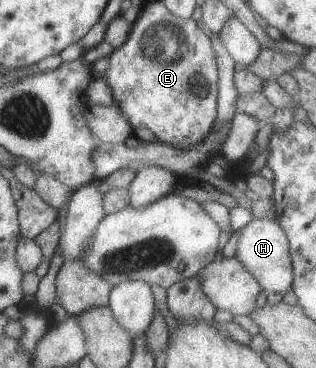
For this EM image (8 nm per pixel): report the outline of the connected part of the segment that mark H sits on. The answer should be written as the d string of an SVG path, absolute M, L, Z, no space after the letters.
M253 217L252 221L246 223L242 229L236 229L234 235L238 239L234 257L256 279L263 294L280 293L280 295L284 295L291 289L292 270L289 245L286 235L275 220Z

